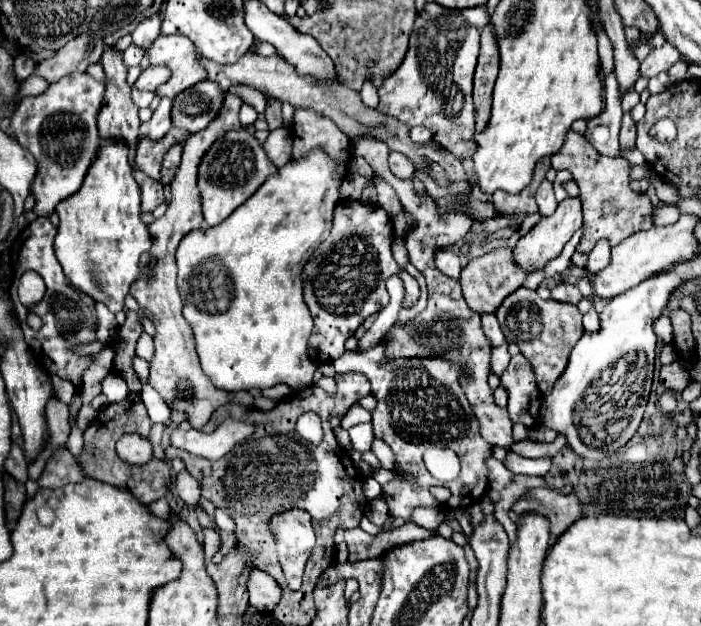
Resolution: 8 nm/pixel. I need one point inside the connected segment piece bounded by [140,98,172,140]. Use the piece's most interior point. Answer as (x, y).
(160, 124)

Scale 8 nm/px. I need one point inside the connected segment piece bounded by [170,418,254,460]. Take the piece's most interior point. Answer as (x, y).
(213, 446)

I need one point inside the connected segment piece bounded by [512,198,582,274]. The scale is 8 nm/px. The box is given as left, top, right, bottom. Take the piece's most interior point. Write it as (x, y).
(545, 241)

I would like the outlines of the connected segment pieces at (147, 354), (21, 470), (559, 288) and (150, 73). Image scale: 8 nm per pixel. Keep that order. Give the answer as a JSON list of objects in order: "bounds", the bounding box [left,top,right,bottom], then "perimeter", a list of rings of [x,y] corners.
[{"bounds":[136,332,154,362],"perimeter":[[[146,332],[140,336],[140,342],[136,346],[136,356],[144,358],[146,362],[152,362],[152,358],[154,358],[154,342]]]},{"bounds":[6,444,28,484],"perimeter":[[[12,444],[10,456],[8,456],[8,460],[6,460],[6,472],[8,472],[12,478],[16,478],[18,482],[24,484],[24,482],[28,480],[26,470],[28,470],[28,464],[24,462],[24,452],[22,452],[22,448],[20,448],[18,444]]]},{"bounds":[552,282,582,304],"perimeter":[[[562,282],[562,284],[556,284],[552,288],[552,298],[558,300],[558,302],[568,302],[568,304],[578,304],[582,300],[582,292],[570,284],[570,282]]]},{"bounds":[136,66,170,92],"perimeter":[[[150,66],[148,70],[144,70],[138,80],[136,80],[136,88],[138,90],[150,90],[154,92],[160,84],[164,84],[170,78],[170,70],[164,66]]]}]

